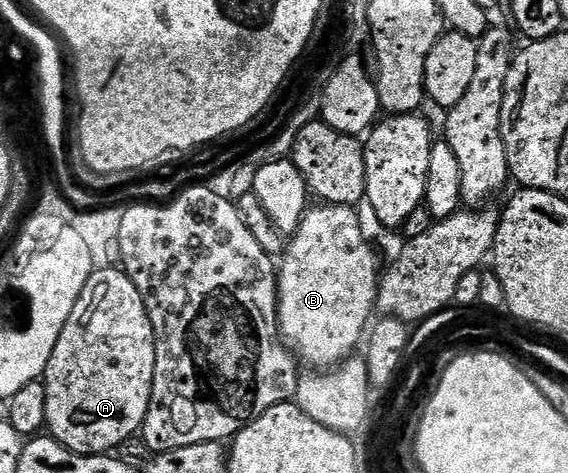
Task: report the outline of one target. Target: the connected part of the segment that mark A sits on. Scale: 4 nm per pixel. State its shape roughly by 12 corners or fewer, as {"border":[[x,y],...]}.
{"border":[[94,270],[47,361],[48,434],[76,455],[144,428],[153,326]]}

